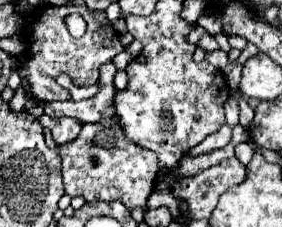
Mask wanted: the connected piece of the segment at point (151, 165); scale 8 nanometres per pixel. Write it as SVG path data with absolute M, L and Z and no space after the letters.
M116 118L102 120L98 124L84 124L78 138L74 142L64 144L58 152L62 156L62 180L64 180L64 190L66 190L68 196L82 196L86 202L120 200L124 206L128 206L128 210L132 210L136 206L144 208L146 198L154 192L154 182L156 182L156 176L158 176L156 154L152 154L152 150L132 146L132 142L128 142L124 138L124 132L120 130L120 124L116 122Z

